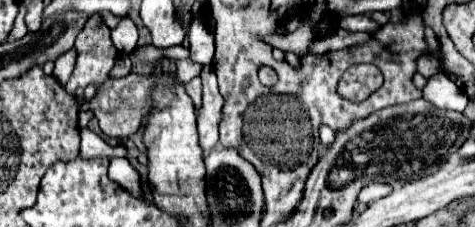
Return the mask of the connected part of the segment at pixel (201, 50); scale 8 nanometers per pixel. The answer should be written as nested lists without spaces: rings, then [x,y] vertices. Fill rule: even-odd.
[[[194,18],[194,22],[188,28],[188,36],[190,36],[190,60],[212,64],[214,34],[206,30],[206,22],[202,22],[202,18]]]

